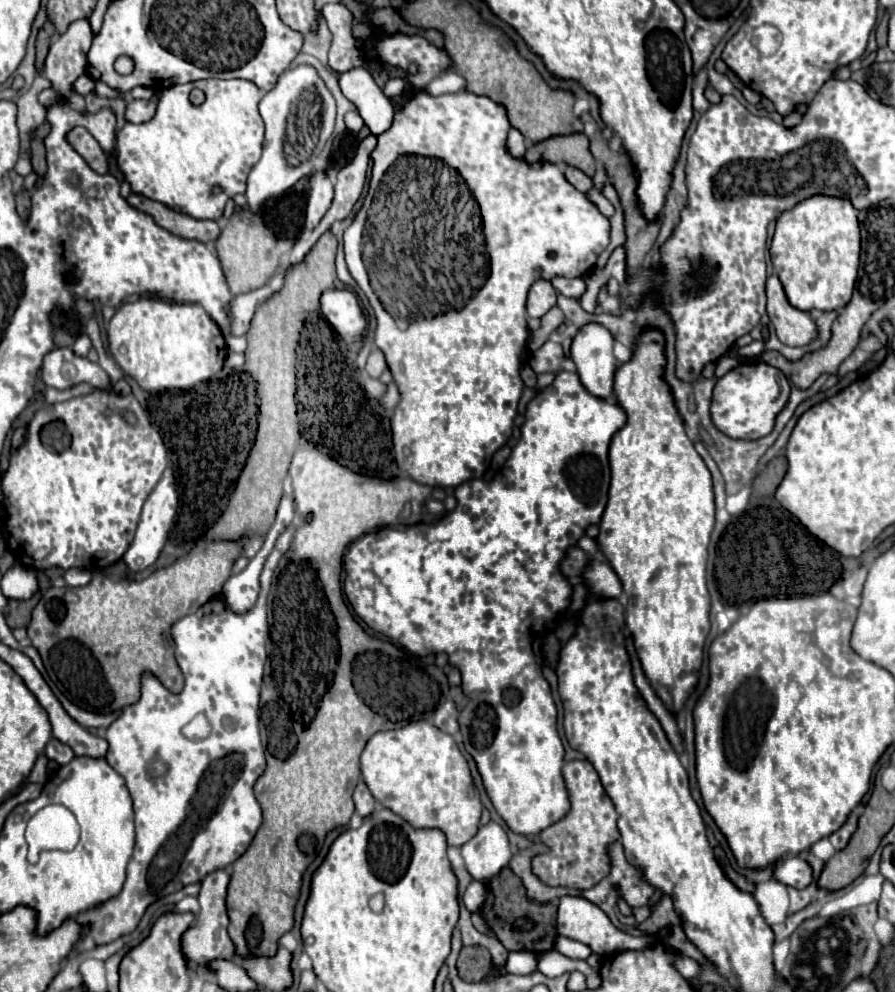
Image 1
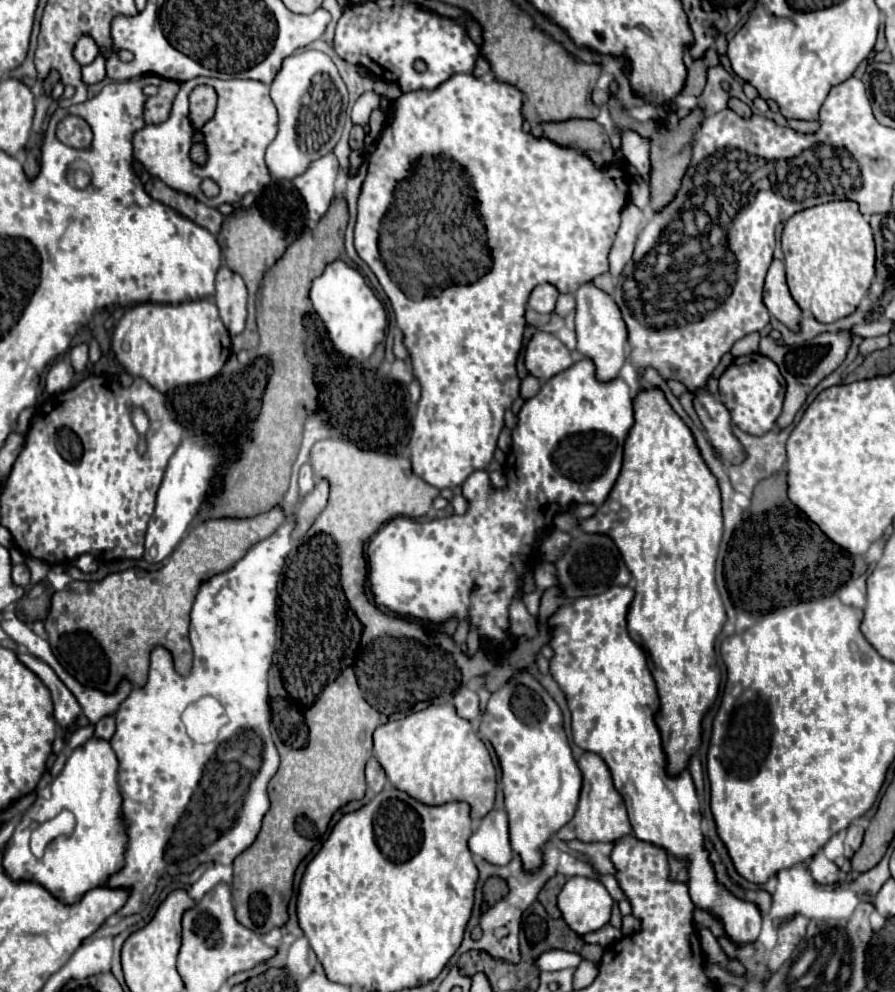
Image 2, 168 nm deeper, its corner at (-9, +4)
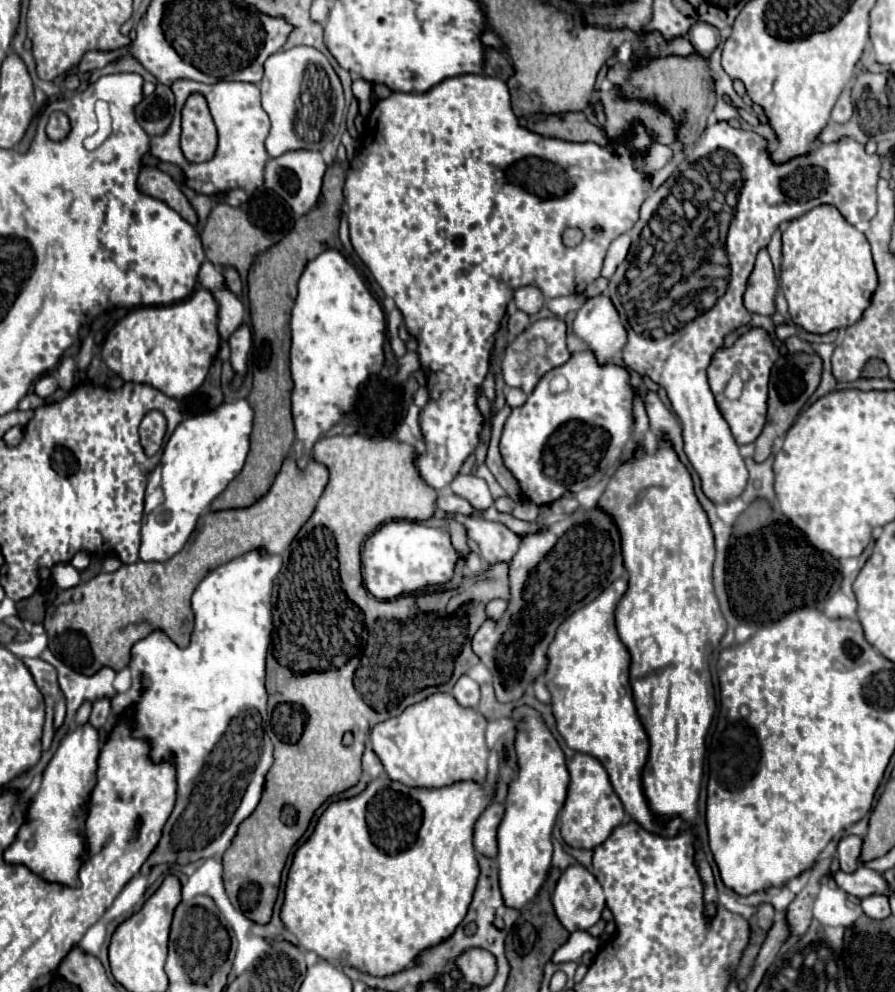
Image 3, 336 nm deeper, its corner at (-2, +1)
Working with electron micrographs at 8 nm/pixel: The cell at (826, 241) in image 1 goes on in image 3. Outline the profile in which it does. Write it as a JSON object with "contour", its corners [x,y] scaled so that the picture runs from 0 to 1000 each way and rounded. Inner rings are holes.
{"contour":[[[917,207],[882,223],[875,231],[875,265],[870,287],[891,328],[904,336],[926,336],[953,328],[971,307],[980,275],[971,243],[949,227],[931,207]]]}

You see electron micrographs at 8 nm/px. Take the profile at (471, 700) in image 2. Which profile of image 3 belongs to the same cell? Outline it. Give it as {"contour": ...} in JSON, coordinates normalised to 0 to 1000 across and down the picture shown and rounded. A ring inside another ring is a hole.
{"contour":[[[517,680],[517,682],[508,689],[504,701],[511,705],[511,709],[513,709],[515,713],[531,715],[533,709],[535,709],[535,691],[533,691],[526,682]]]}

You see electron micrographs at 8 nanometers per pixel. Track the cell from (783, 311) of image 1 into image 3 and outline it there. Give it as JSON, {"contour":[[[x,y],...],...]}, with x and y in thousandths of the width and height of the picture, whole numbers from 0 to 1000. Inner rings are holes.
{"contour":[[[855,251],[848,253],[846,257],[846,265],[844,271],[837,279],[837,287],[835,293],[830,297],[832,309],[839,316],[848,316],[848,318],[864,318],[866,316],[866,299],[868,299],[868,279],[866,279],[866,271],[864,265],[859,261],[859,255]]]}

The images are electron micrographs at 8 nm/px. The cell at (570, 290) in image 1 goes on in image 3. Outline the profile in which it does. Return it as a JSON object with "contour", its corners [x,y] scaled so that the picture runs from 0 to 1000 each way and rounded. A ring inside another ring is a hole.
{"contour":[[[678,297],[660,299],[645,314],[640,336],[665,356],[667,366],[676,368],[701,346],[701,334]]]}

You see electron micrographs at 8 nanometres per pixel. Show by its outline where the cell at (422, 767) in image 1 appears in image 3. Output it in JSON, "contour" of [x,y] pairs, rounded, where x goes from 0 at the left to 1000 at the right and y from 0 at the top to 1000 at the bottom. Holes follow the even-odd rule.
{"contour":[[[488,699],[455,713],[446,723],[419,731],[415,751],[435,785],[453,789],[455,793],[491,795],[513,787],[542,789],[546,763],[542,733],[542,723],[531,715],[520,715],[504,701]]]}

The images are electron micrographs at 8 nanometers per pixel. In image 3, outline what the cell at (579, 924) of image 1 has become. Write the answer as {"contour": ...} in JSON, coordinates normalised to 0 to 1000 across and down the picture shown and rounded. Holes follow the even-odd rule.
{"contour":[[[640,872],[629,878],[616,910],[634,939],[656,939],[672,926],[676,902],[667,886],[651,872]]]}

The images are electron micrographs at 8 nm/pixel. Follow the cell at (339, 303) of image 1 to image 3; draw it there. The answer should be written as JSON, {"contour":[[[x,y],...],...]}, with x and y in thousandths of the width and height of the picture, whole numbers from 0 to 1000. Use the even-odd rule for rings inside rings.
{"contour":[[[365,251],[356,259],[352,259],[334,281],[334,297],[327,309],[325,322],[325,376],[327,376],[327,424],[330,424],[330,449],[327,449],[327,463],[334,473],[343,471],[347,463],[347,453],[352,445],[370,432],[388,414],[394,412],[399,402],[399,390],[410,380],[423,376],[430,360],[428,360],[428,346],[430,346],[430,318],[423,305],[410,293],[401,275],[385,263],[385,259],[374,253]]]}

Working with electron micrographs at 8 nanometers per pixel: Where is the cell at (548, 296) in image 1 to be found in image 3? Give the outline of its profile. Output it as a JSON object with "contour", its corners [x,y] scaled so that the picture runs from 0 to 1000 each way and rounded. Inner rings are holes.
{"contour":[[[582,289],[575,293],[573,301],[575,301],[575,307],[591,318],[602,316],[609,307],[609,299],[600,289]]]}

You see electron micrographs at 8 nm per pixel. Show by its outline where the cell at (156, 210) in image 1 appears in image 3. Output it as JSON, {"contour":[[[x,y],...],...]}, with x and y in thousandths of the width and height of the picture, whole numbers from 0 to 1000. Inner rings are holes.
{"contour":[[[162,168],[155,176],[155,191],[171,199],[171,201],[178,201],[182,205],[187,205],[191,211],[196,211],[209,225],[213,227],[220,227],[222,221],[220,221],[220,215],[218,211],[213,209],[211,201],[207,199],[207,195],[202,193],[202,189],[196,184],[196,180],[178,170],[169,170],[169,168]]]}

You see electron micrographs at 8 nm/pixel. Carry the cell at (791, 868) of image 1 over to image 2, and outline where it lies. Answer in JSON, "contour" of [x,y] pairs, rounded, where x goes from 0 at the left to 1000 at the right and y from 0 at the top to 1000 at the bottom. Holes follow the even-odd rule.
{"contour":[[[912,861],[905,867],[905,879],[914,891],[939,891],[945,887],[945,879],[941,879],[930,867],[925,867],[921,861]]]}

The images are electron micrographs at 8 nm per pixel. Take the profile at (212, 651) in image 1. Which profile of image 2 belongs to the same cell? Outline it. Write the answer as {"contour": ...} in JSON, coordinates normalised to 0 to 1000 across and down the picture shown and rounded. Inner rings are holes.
{"contour":[[[328,526],[315,528],[304,540],[299,540],[297,544],[291,544],[288,548],[284,548],[259,573],[255,573],[255,575],[250,575],[250,577],[246,577],[246,579],[239,579],[235,585],[230,585],[230,587],[223,591],[212,619],[212,647],[215,647],[217,659],[212,679],[210,679],[210,681],[201,681],[201,679],[194,675],[192,659],[190,659],[185,653],[174,651],[174,653],[170,655],[170,659],[168,659],[168,679],[165,679],[165,688],[163,688],[159,694],[147,696],[145,702],[134,710],[134,714],[132,714],[132,718],[130,718],[130,738],[127,738],[127,742],[123,744],[123,752],[125,752],[125,756],[130,758],[132,768],[134,768],[134,772],[132,772],[132,792],[134,792],[134,800],[136,800],[136,815],[134,815],[134,817],[136,817],[136,829],[139,829],[139,839],[141,839],[141,843],[143,843],[143,849],[141,849],[141,859],[139,859],[139,873],[136,873],[130,881],[125,881],[125,883],[121,885],[121,893],[123,893],[123,895],[147,895],[147,901],[145,901],[143,909],[141,909],[141,911],[136,913],[136,917],[134,917],[134,921],[139,921],[139,923],[152,921],[152,919],[156,919],[156,917],[165,911],[170,899],[174,897],[174,889],[177,889],[179,881],[185,881],[185,879],[190,879],[190,877],[192,877],[192,879],[215,879],[215,877],[221,875],[223,871],[237,869],[237,867],[239,867],[239,869],[246,869],[246,871],[259,871],[261,865],[264,865],[266,861],[270,861],[270,859],[286,847],[286,843],[288,843],[288,839],[291,839],[293,825],[295,825],[295,821],[299,819],[299,813],[302,813],[302,808],[299,808],[299,796],[297,796],[297,794],[299,794],[302,784],[308,780],[311,768],[313,768],[313,762],[311,762],[311,758],[308,758],[308,752],[304,745],[303,716],[299,700],[299,675],[302,675],[304,671],[304,662],[308,656],[308,651],[306,651],[306,649],[308,649],[308,602],[313,581],[315,581],[318,575],[320,560],[322,560],[324,550],[326,550],[326,546],[324,546],[326,534],[328,534]],[[228,702],[237,702],[237,704],[241,704],[241,706],[250,712],[253,722],[255,722],[255,730],[246,734],[241,748],[221,750],[221,748],[217,748],[217,746],[208,740],[201,722],[203,722],[203,718],[206,718],[206,714],[208,714],[210,710],[217,710],[217,708],[221,708],[221,706],[228,704]]]}

